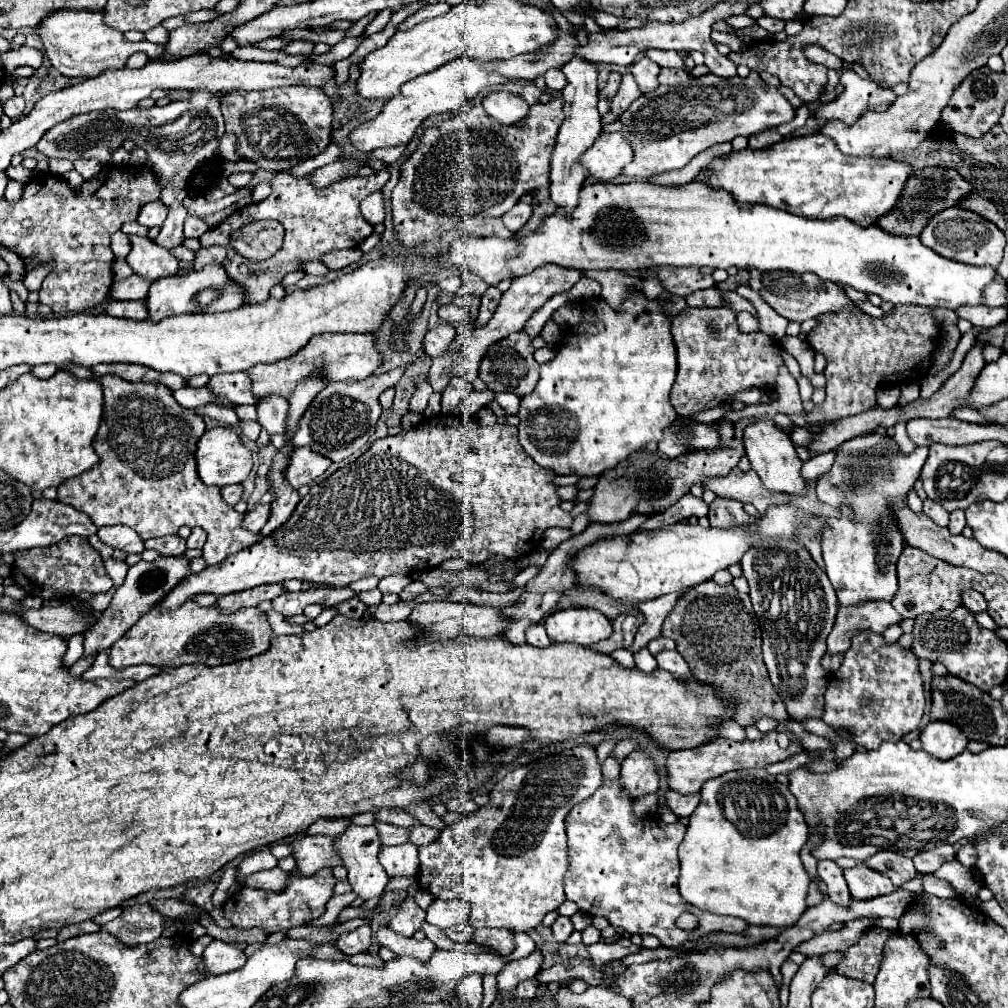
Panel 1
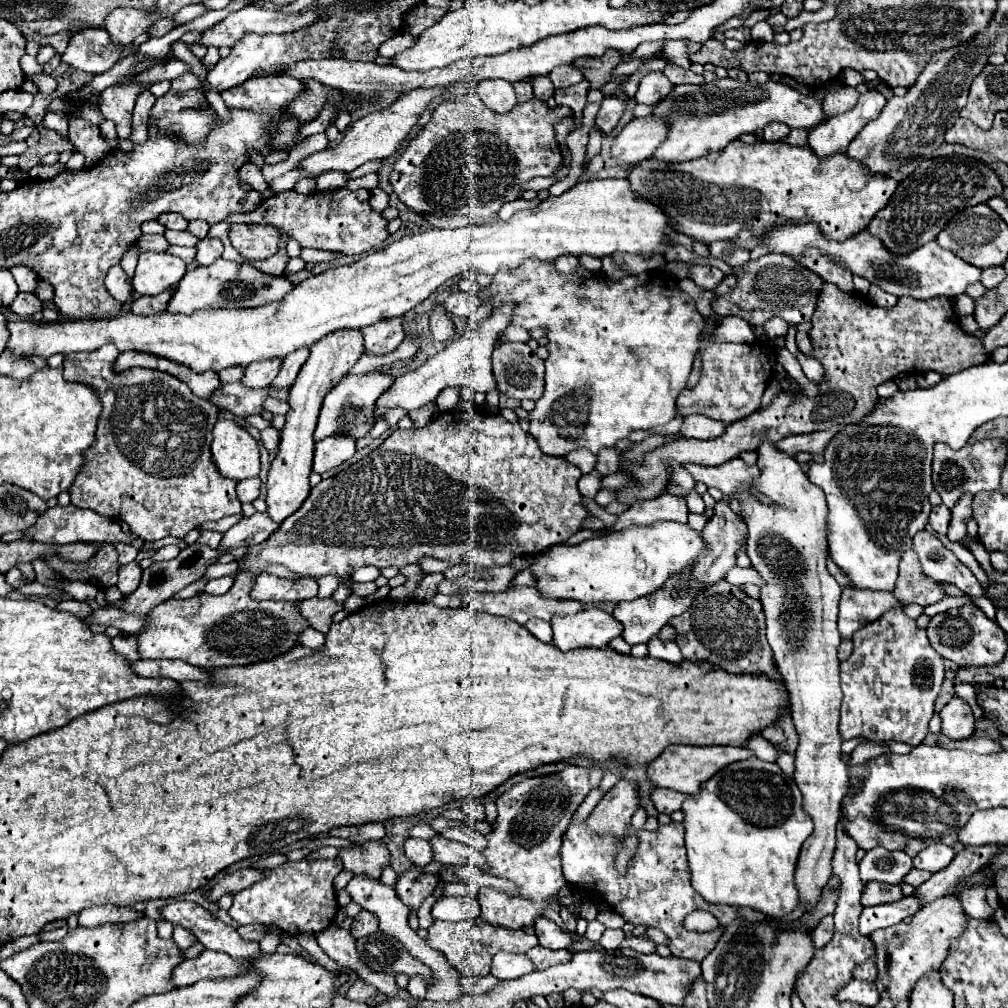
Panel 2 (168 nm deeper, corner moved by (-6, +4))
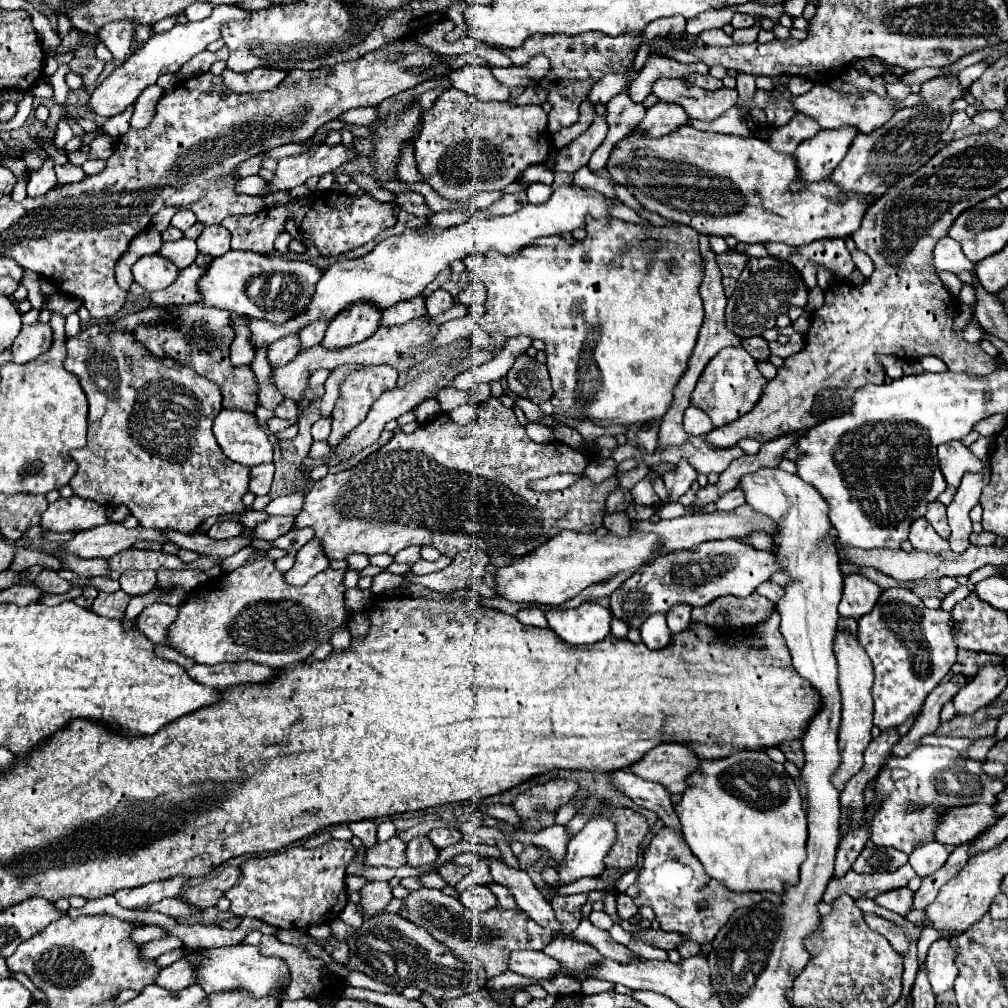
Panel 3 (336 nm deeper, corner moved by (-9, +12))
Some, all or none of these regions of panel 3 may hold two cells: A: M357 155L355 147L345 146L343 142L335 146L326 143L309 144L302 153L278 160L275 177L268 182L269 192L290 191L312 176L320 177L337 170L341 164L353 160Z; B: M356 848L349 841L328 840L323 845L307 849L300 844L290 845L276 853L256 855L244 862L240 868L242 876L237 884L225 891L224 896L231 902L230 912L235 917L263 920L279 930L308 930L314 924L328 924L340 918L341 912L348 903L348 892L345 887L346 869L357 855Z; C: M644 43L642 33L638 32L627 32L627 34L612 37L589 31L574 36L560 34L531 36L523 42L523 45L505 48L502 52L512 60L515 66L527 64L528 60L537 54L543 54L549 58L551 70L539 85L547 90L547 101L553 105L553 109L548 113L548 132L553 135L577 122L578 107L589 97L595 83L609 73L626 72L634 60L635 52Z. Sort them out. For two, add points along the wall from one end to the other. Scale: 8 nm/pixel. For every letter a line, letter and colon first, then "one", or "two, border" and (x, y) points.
A: one
B: one
C: one

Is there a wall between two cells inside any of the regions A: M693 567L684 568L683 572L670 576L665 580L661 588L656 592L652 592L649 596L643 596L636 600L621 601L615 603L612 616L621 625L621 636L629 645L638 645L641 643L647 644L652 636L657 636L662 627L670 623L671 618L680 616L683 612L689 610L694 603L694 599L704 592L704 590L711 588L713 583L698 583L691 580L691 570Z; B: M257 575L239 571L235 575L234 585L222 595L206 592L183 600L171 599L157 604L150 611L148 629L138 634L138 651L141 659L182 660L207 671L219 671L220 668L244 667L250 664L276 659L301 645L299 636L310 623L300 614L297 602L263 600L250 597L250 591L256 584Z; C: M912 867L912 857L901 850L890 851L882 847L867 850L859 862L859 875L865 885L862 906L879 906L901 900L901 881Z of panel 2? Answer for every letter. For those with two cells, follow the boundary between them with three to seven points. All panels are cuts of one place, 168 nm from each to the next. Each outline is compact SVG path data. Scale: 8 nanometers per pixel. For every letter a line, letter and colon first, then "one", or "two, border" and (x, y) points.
A: one
B: one
C: two, border (865, 885), (872, 880), (898, 883), (900, 885)

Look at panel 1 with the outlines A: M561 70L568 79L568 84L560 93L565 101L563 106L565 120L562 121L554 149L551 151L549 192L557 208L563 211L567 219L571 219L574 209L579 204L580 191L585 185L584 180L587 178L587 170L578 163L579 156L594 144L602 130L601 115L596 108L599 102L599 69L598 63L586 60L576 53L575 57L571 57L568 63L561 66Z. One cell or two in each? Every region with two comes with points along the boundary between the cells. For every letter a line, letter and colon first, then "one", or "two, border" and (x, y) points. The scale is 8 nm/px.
A: one

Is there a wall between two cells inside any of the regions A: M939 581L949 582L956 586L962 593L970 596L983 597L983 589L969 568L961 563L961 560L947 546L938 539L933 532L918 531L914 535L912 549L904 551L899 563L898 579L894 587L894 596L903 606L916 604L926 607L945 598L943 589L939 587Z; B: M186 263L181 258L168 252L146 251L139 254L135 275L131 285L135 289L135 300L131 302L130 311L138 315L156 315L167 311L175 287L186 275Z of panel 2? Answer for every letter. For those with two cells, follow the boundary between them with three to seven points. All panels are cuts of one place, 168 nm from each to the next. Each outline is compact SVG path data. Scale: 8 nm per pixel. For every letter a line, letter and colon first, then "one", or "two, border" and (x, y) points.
A: two, border (910, 549), (915, 553), (924, 573), (937, 582)
B: two, border (174, 287), (168, 287), (160, 293), (153, 295), (136, 296)

